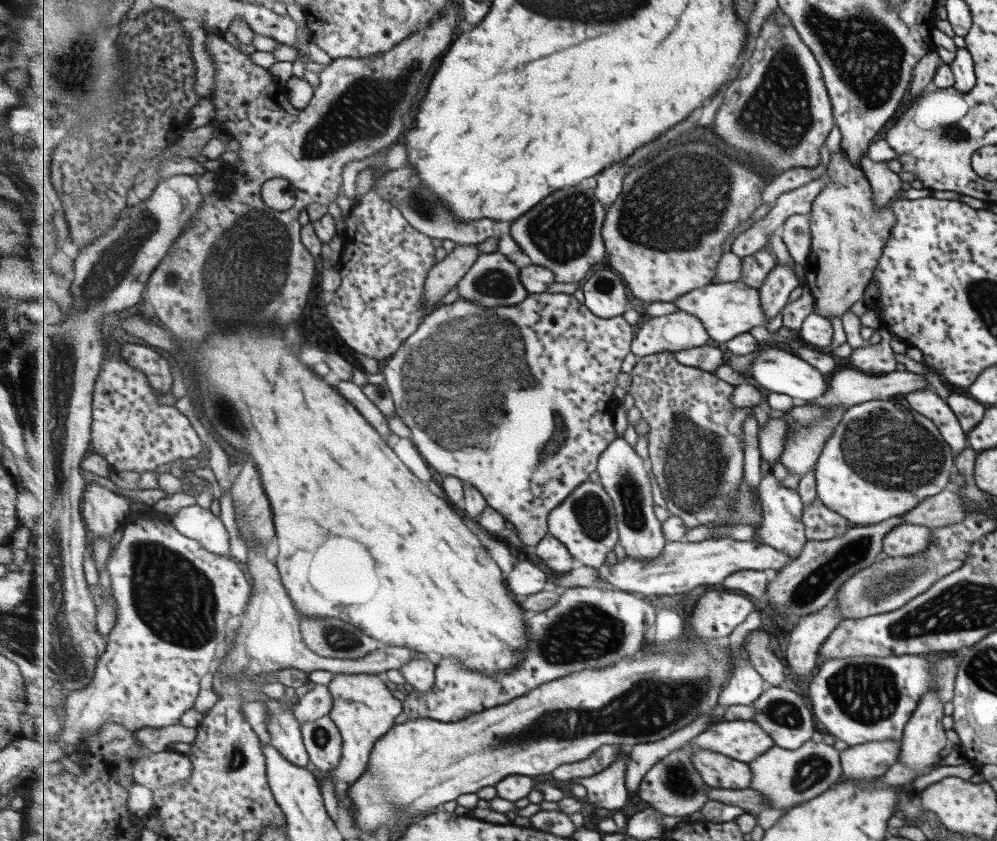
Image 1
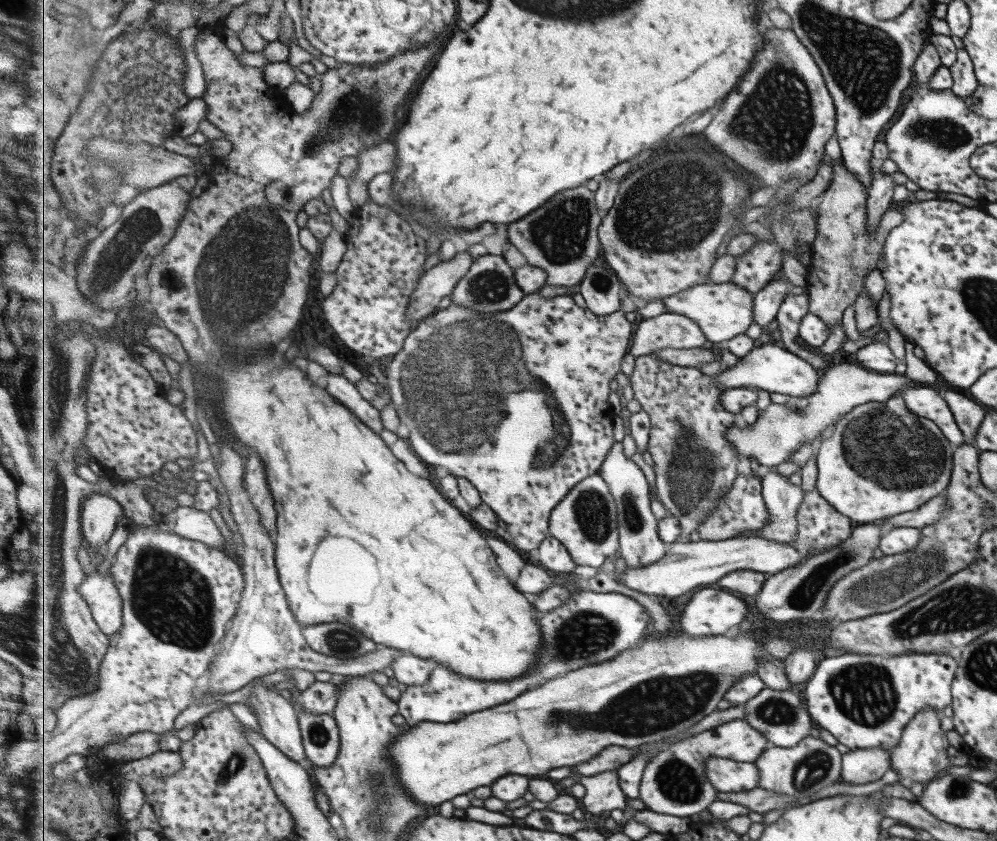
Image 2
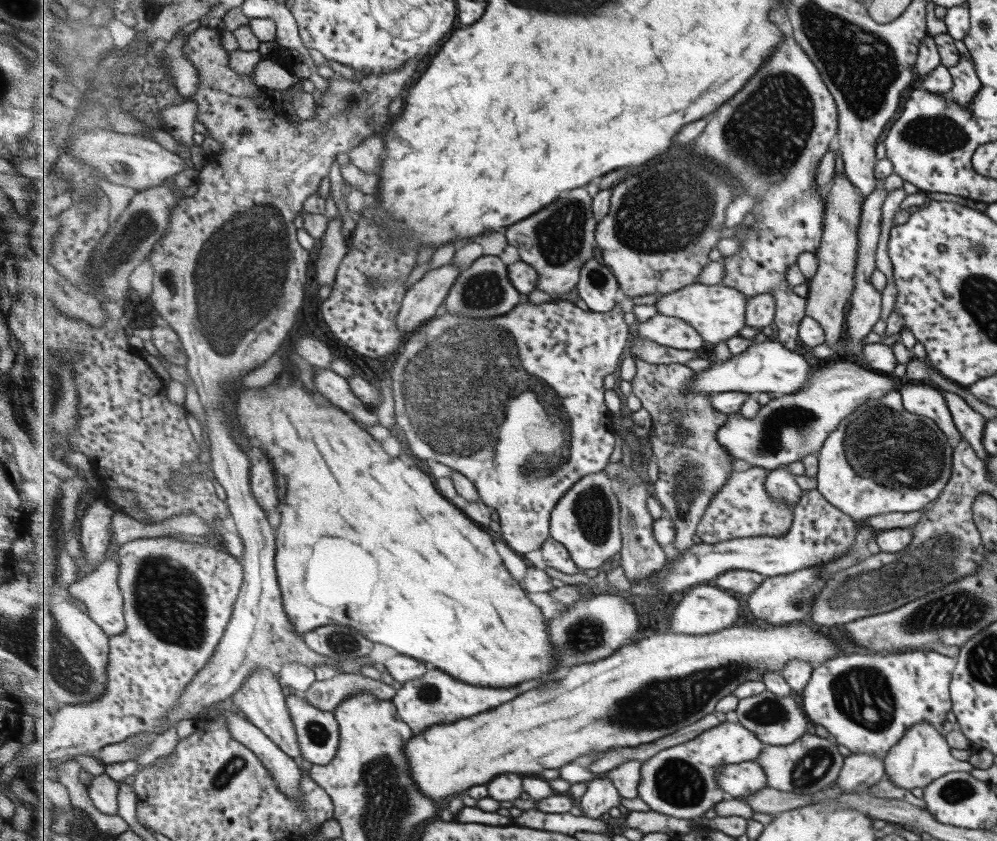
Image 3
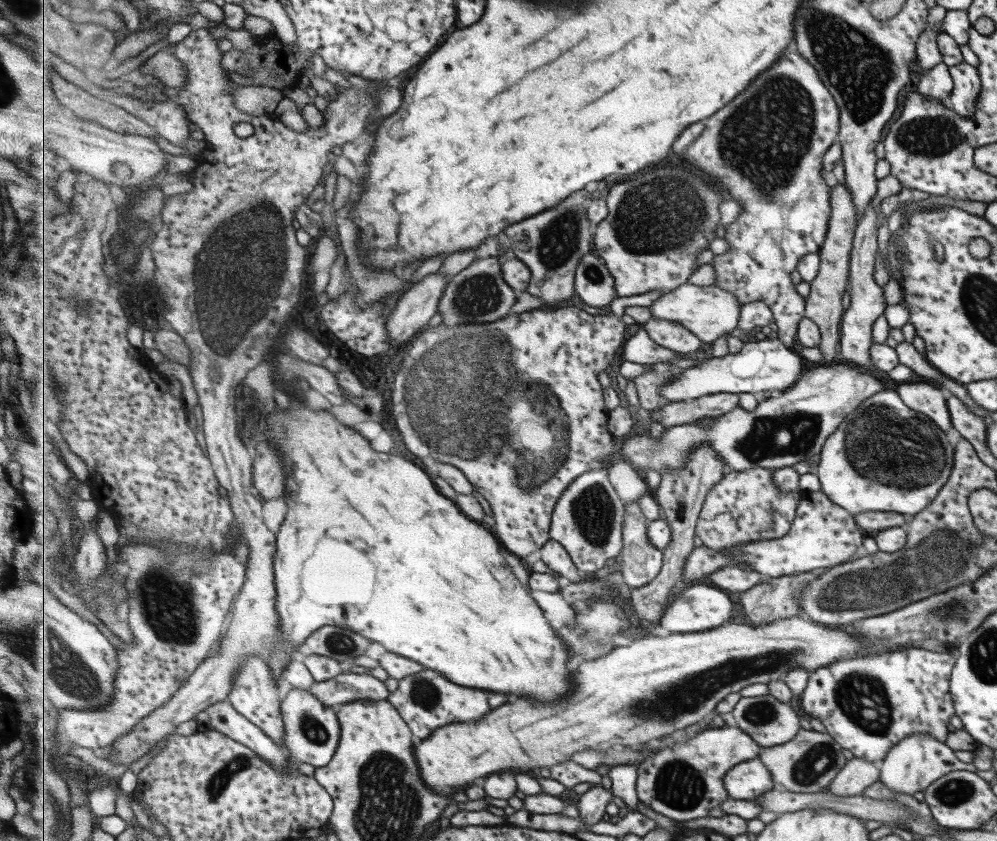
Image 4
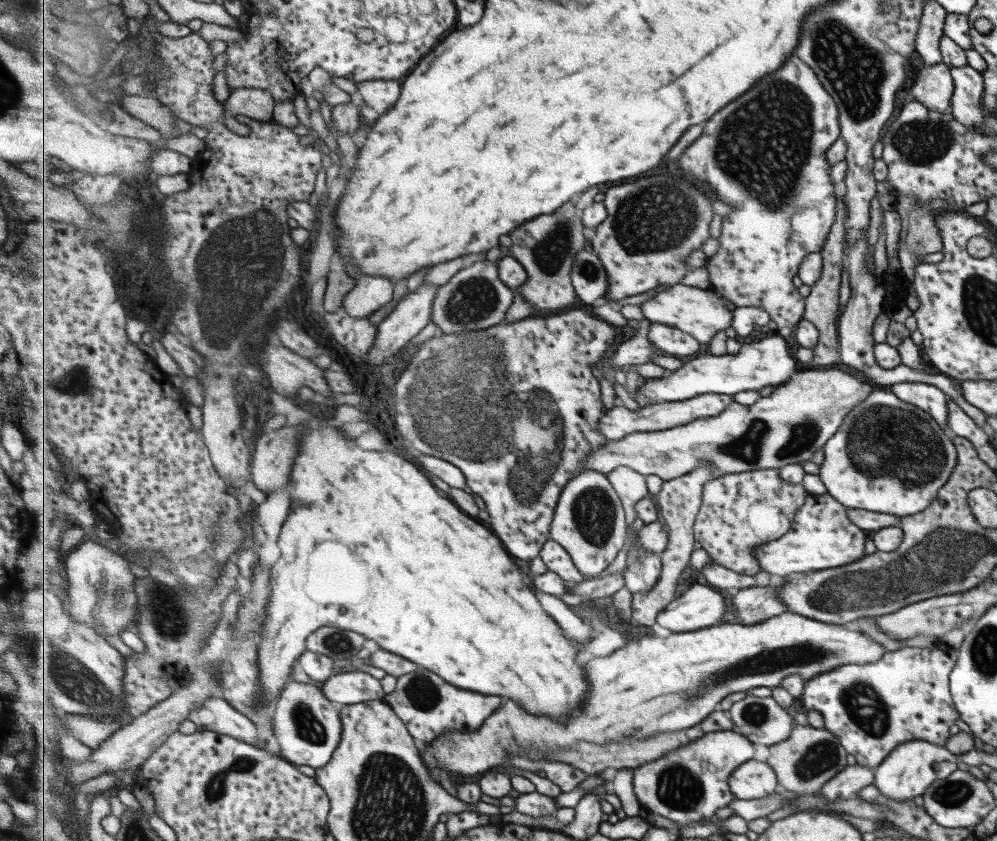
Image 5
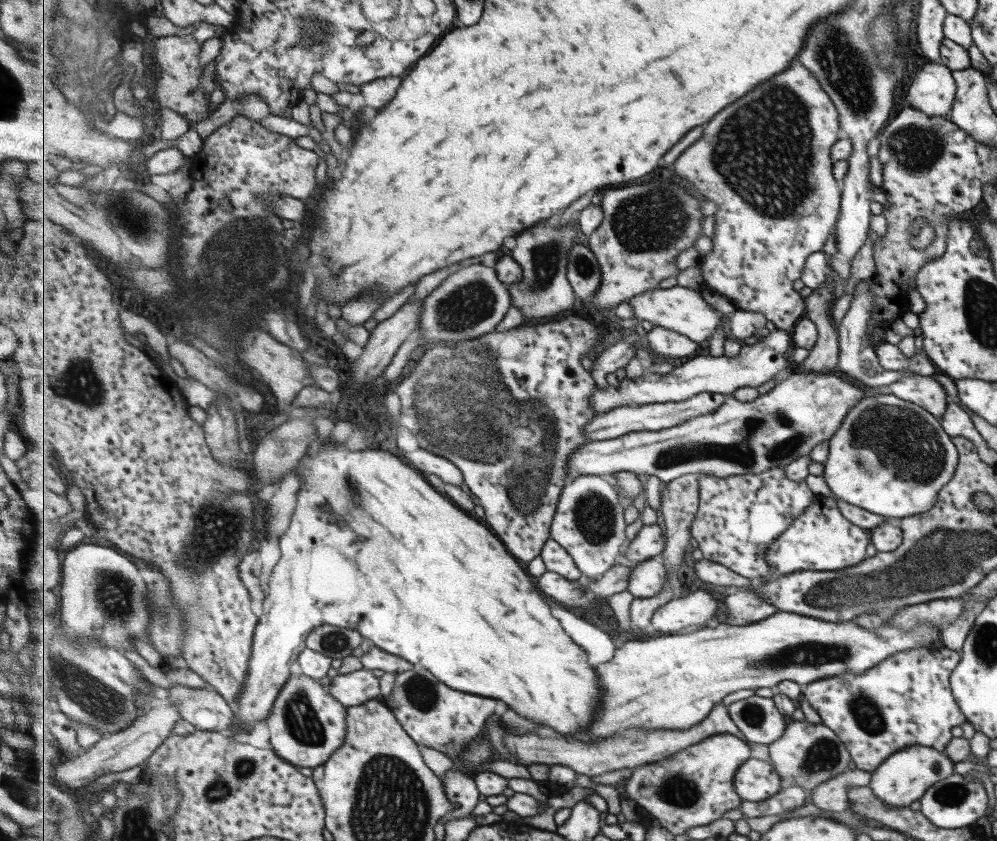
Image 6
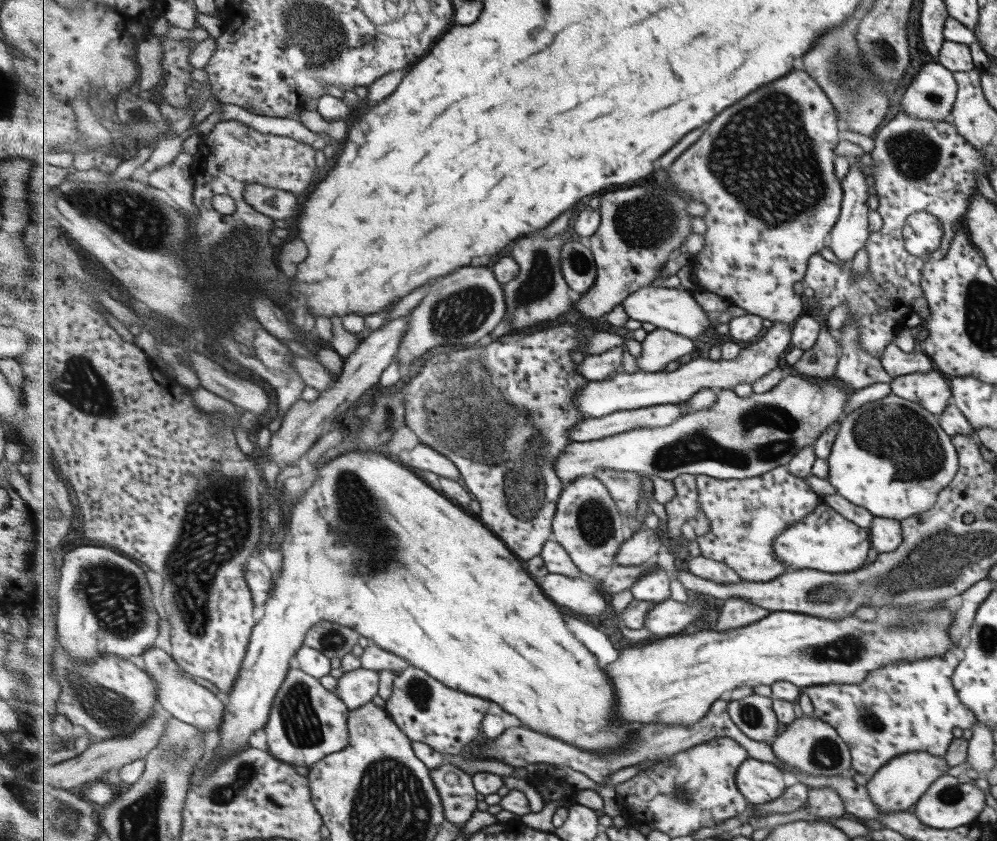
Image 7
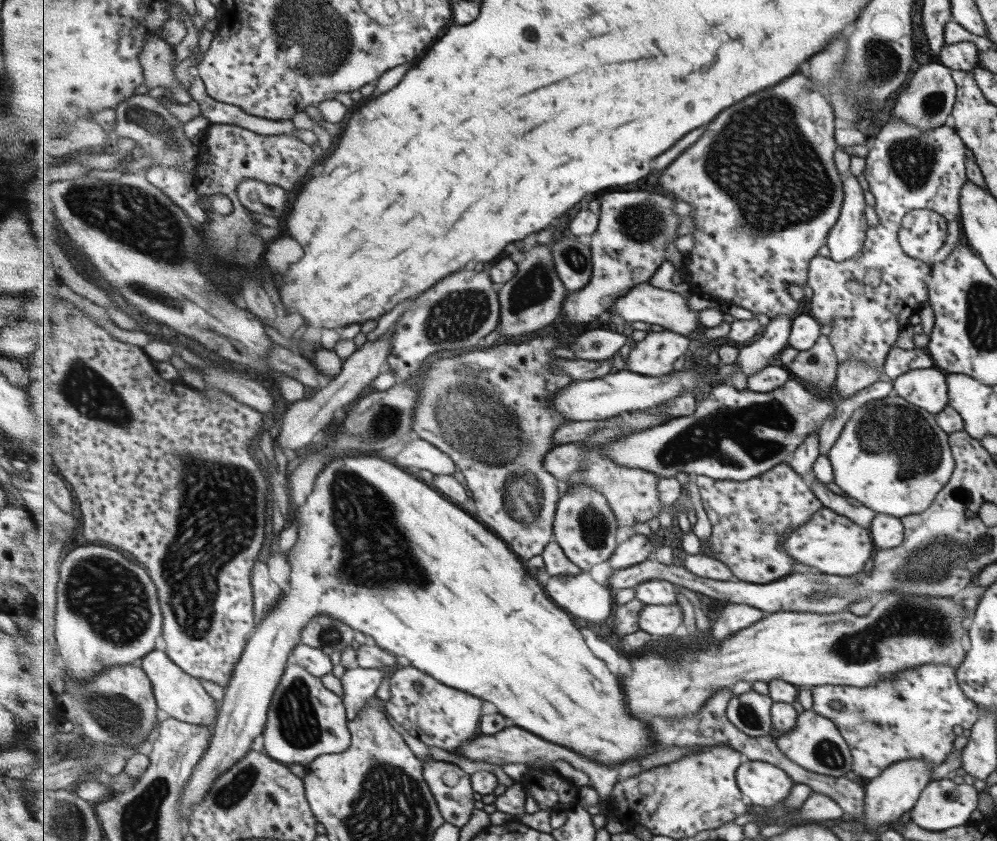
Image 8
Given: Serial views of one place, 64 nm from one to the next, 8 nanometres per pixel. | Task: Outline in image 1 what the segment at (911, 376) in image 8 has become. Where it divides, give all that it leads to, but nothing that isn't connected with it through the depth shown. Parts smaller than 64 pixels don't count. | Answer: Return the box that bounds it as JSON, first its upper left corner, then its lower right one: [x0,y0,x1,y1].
[902,388,967,456]

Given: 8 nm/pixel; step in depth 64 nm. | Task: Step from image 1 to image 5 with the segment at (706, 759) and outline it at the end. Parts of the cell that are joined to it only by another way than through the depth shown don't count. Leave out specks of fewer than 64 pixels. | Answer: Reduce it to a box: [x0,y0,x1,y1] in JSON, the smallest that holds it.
[729,759,780,800]

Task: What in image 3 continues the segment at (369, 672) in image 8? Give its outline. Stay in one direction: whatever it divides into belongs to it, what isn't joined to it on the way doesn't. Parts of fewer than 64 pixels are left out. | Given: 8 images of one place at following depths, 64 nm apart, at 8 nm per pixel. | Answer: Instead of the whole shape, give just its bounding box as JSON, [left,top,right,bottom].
[302,672,397,711]

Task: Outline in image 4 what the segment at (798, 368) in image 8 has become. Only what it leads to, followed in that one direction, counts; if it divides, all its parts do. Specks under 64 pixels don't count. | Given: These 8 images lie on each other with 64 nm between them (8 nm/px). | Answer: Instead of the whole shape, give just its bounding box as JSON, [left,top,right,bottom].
[805,183,856,362]

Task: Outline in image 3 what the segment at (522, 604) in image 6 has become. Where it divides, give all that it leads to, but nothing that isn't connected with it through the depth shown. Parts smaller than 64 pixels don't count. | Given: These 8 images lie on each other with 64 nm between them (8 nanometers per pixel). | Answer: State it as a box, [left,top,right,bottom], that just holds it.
[235,380,557,688]

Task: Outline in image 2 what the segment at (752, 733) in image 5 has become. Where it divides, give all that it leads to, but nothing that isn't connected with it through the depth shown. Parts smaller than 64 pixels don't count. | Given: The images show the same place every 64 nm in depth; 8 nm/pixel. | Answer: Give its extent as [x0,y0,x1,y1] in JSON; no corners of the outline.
[745,687,811,747]

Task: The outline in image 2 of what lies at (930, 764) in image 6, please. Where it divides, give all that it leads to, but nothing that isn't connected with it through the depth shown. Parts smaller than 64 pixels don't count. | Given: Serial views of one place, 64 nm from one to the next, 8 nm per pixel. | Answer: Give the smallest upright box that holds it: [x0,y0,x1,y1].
[889,706,953,787]

